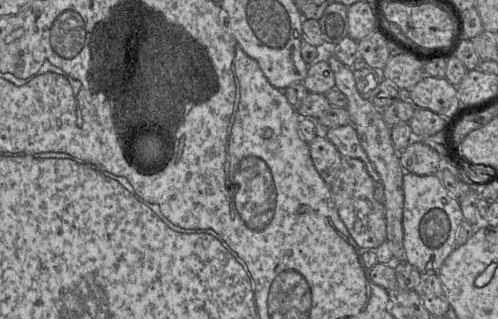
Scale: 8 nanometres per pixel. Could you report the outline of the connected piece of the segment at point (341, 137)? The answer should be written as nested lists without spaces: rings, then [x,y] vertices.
[[[352,124],[322,129],[326,138],[336,147],[342,157],[360,159],[374,182],[380,181],[380,176],[375,170],[366,152],[361,146],[356,129]]]

